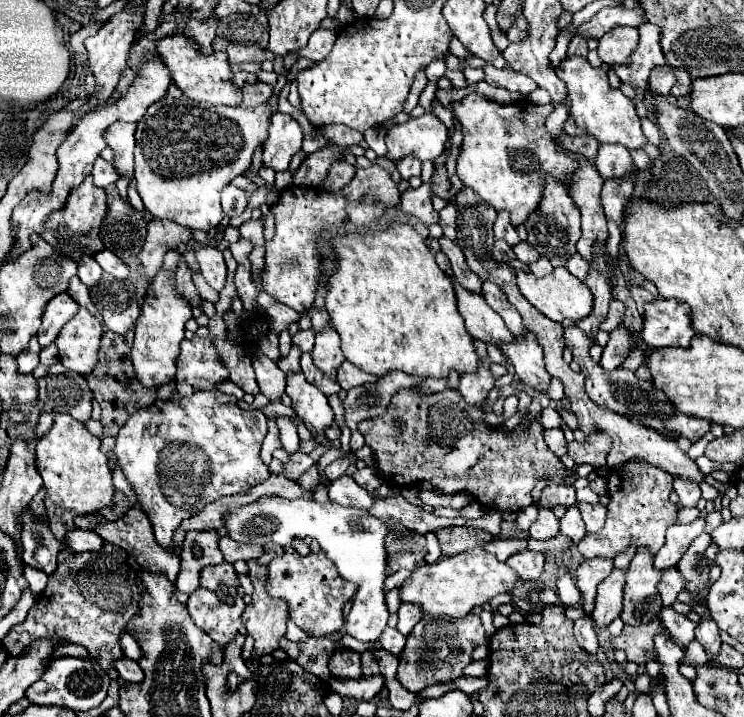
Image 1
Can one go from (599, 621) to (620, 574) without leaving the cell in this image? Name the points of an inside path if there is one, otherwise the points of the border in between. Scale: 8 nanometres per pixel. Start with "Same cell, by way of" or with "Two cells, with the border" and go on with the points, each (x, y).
Same cell, by way of (600, 618)

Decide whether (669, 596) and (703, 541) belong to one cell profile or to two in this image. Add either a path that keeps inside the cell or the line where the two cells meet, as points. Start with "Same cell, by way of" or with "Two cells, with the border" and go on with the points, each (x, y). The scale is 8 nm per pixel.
Two cells, with the border (677, 566), (677, 568), (680, 570), (680, 573), (682, 573), (682, 575), (684, 575), (684, 577), (687, 579), (687, 585), (685, 590)

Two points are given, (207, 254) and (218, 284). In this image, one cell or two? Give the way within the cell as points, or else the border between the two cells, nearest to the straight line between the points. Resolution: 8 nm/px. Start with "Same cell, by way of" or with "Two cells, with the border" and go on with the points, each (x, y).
Same cell, by way of (219, 277)

